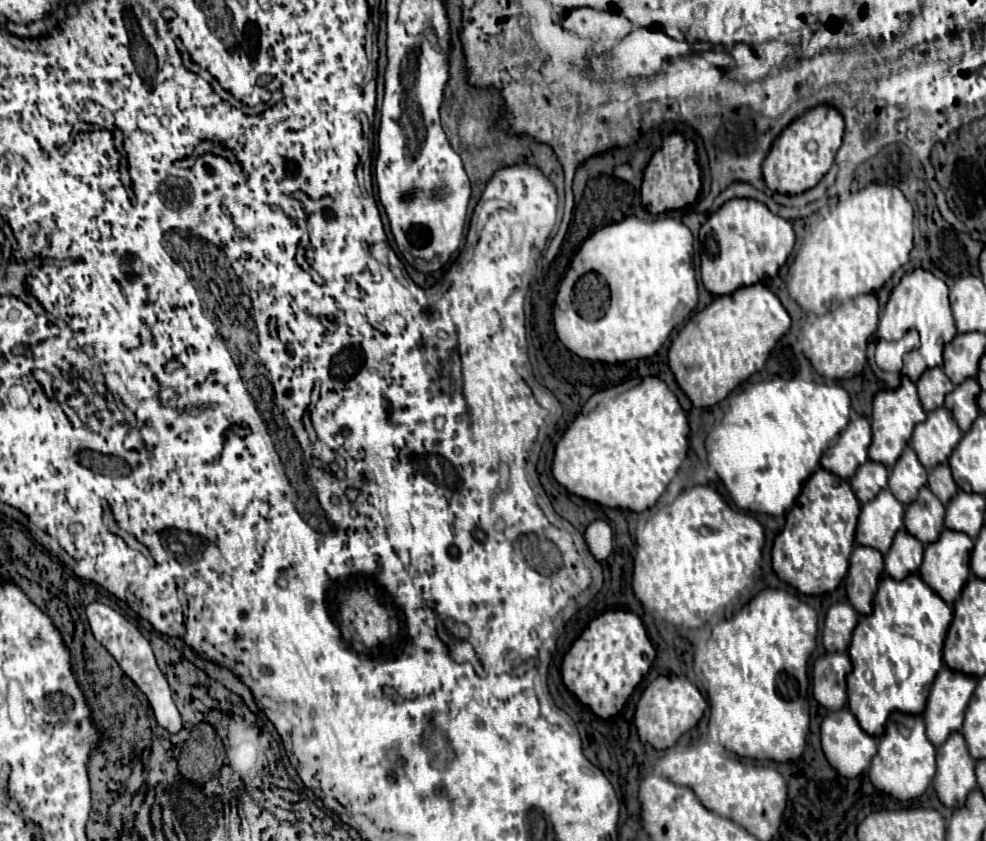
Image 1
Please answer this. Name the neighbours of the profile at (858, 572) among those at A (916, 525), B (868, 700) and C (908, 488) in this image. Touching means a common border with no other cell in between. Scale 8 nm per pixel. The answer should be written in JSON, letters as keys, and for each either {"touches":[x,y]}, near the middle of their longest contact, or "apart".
{"A":"apart","B":{"touches":[874,597]},"C":"apart"}

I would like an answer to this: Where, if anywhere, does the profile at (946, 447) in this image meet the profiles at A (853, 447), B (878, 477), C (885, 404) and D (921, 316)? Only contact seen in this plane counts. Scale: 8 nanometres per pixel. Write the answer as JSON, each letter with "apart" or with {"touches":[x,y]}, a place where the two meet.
{"A":"apart","B":"apart","C":{"touches":[915,426]},"D":"apart"}

